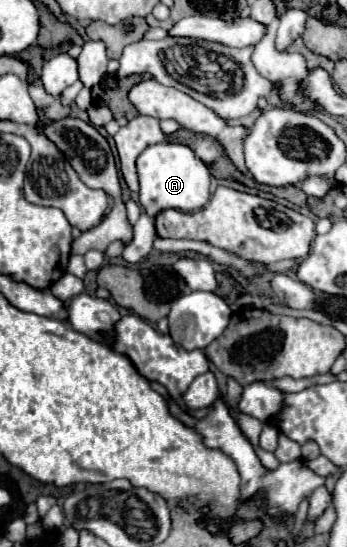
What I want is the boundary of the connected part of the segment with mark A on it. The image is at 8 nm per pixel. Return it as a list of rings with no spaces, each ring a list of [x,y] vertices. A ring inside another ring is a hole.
[[[161,143],[147,147],[137,159],[137,173],[141,185],[139,203],[151,217],[157,217],[165,209],[197,211],[209,201],[211,173],[207,165],[187,145]]]

